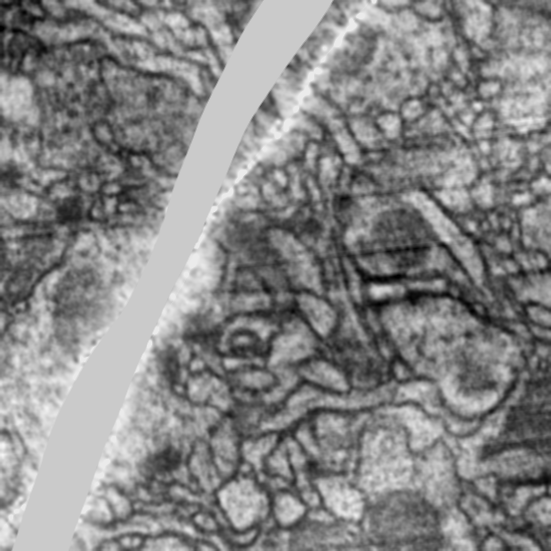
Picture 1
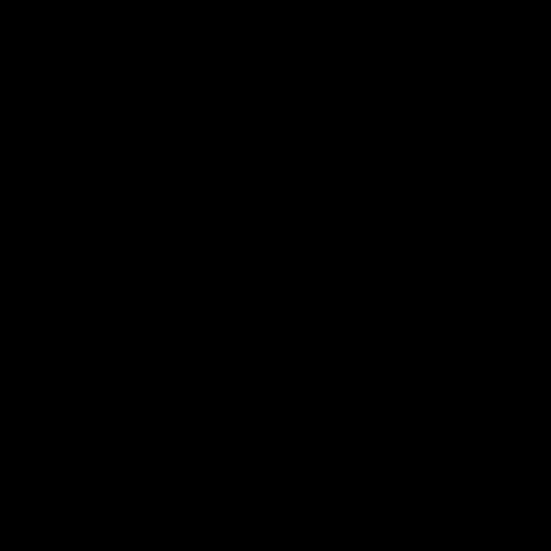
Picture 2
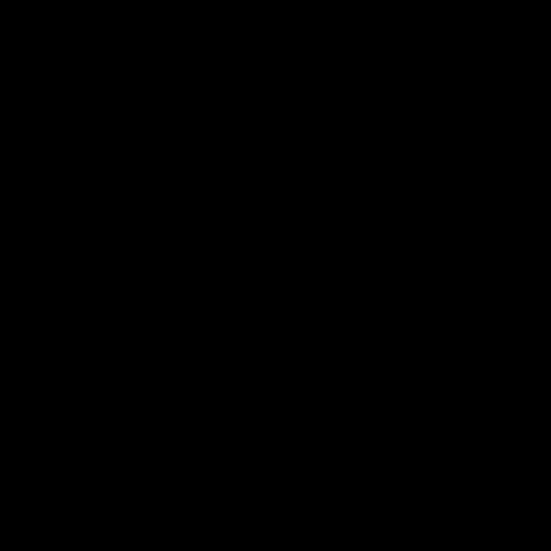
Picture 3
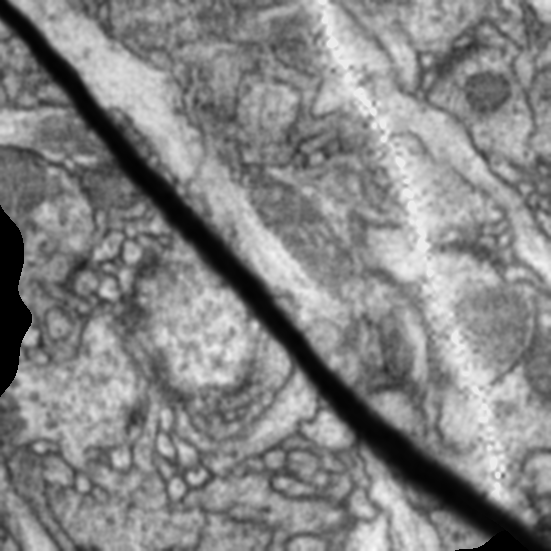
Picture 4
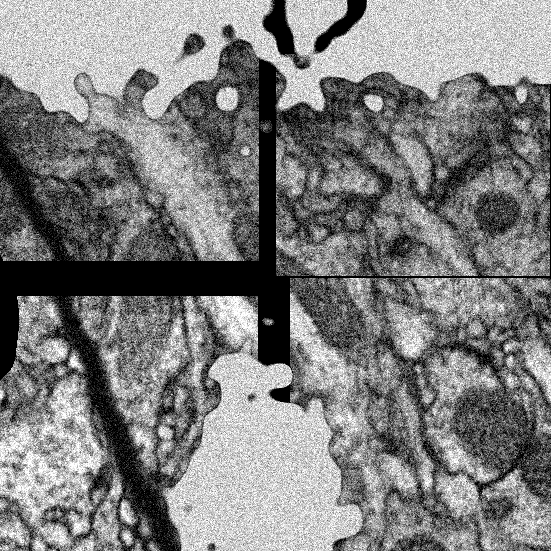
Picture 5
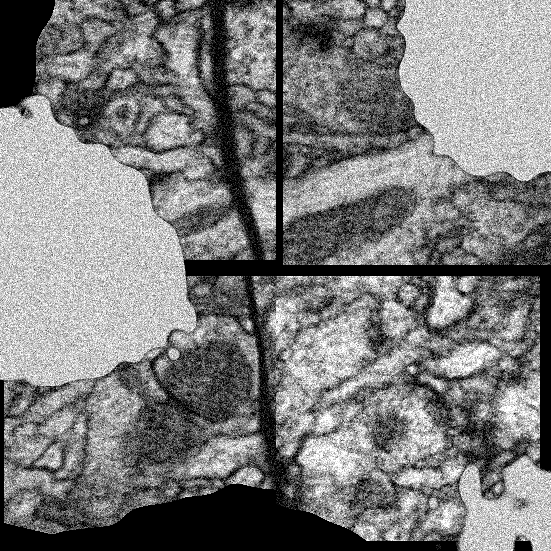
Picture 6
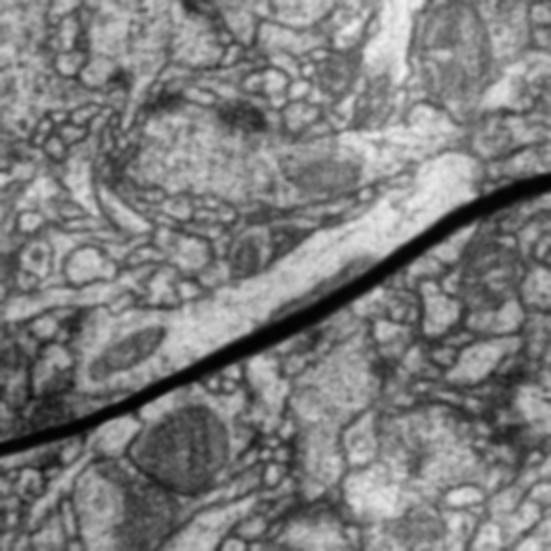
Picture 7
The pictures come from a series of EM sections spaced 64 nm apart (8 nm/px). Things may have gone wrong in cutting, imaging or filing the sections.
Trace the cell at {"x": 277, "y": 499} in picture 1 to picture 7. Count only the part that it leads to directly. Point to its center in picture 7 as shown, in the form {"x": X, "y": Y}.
{"x": 43, "y": 329}

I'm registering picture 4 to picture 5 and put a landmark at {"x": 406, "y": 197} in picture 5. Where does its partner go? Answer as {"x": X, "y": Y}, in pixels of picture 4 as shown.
{"x": 392, "y": 89}

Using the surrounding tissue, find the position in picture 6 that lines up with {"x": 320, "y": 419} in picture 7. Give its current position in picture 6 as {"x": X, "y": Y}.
{"x": 307, "y": 377}

